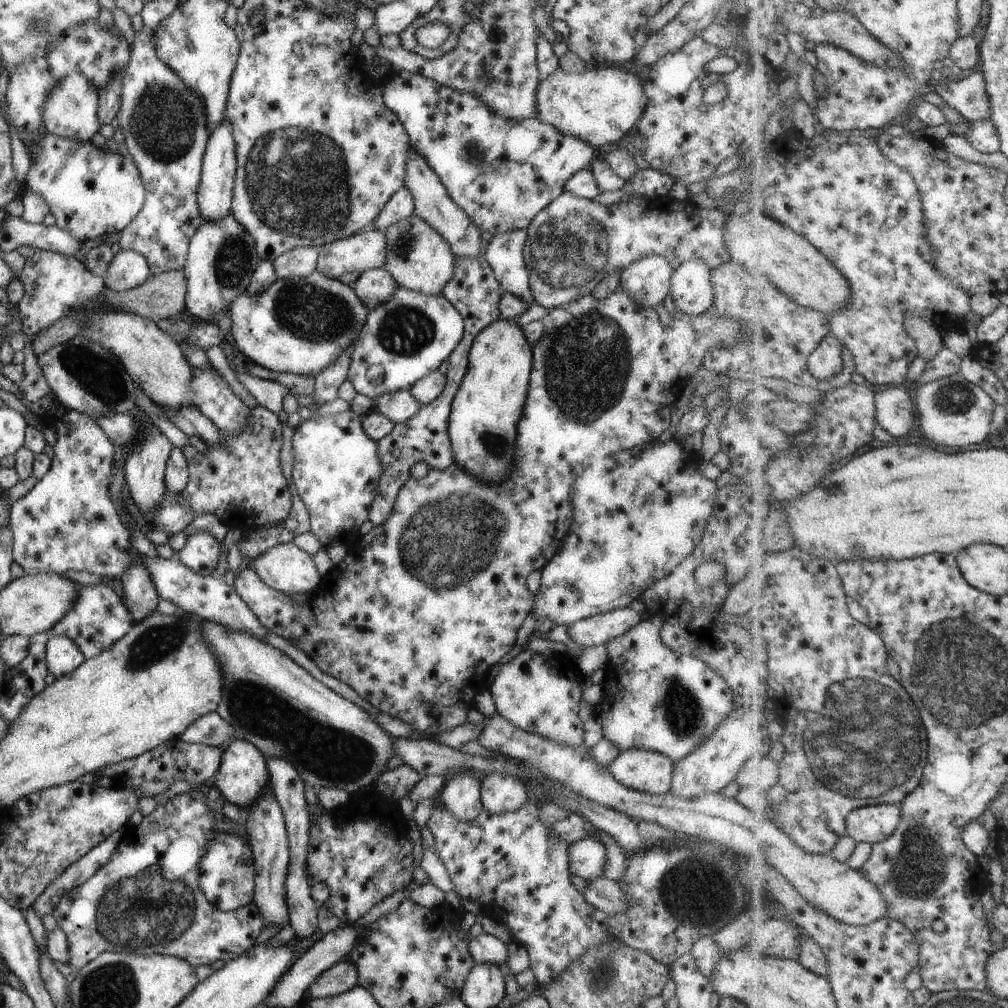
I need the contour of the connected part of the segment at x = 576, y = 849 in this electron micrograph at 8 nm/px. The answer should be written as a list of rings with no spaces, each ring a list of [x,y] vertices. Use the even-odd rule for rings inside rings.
[[[587,835],[567,847],[568,871],[589,882],[599,877],[605,862],[605,848],[597,838]]]

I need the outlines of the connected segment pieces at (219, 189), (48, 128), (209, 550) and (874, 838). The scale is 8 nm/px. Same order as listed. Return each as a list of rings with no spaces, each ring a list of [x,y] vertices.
[[[224,116],[224,120],[210,132],[202,156],[200,179],[196,190],[197,206],[201,220],[216,221],[223,218],[230,211],[235,169],[236,158],[234,153],[234,140],[232,139],[232,127]]]
[[[68,72],[62,78],[62,83],[46,94],[41,111],[44,130],[52,135],[72,141],[89,141],[100,126],[96,115],[97,107],[97,86],[80,72]]]
[[[199,532],[186,538],[178,554],[178,561],[196,575],[214,575],[219,560],[220,543],[207,532]]]
[[[883,803],[855,809],[847,817],[847,836],[857,842],[882,843],[902,823],[900,805]]]

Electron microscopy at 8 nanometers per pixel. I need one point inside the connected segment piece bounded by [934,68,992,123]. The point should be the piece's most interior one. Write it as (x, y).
(969, 97)

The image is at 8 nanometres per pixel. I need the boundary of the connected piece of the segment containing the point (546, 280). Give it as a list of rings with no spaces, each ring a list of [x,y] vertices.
[[[563,191],[537,212],[525,229],[523,260],[529,271],[528,277],[534,302],[550,309],[574,301],[580,294],[590,293],[606,273],[613,269],[622,271],[629,263],[648,254],[663,257],[672,270],[691,259],[702,261],[708,269],[717,268],[730,260],[722,237],[729,211],[729,205],[722,204],[714,208],[701,209],[689,198],[676,201],[667,195],[650,199],[643,195],[632,194],[626,201],[621,200],[605,206],[595,199],[576,197]]]

